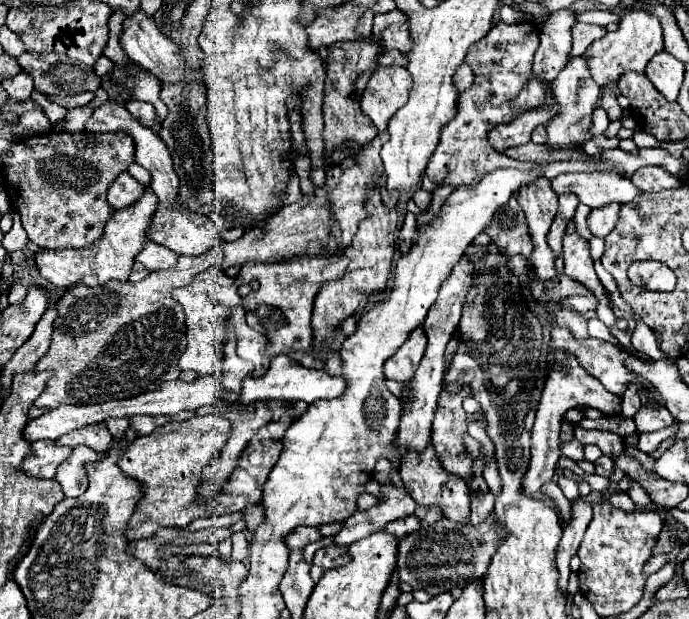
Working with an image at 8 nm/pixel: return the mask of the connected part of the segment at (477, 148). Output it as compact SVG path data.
M498 22L486 38L478 40L466 54L466 64L474 70L474 84L460 96L458 114L456 118L442 130L440 144L432 154L426 174L438 186L476 186L484 174L496 168L520 168L530 170L530 162L518 162L498 152L490 150L490 142L486 138L488 130L498 124L510 122L518 112L512 110L510 102L518 96L518 90L534 76L532 74L532 60L534 50L538 48L538 24L504 24Z

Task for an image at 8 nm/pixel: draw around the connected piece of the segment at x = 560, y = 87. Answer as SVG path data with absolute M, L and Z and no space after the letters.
M578 56L572 58L566 68L558 74L552 86L552 94L556 102L560 104L560 114L546 126L548 130L548 144L554 148L566 148L566 146L578 146L578 140L588 136L588 130L592 126L592 110L596 108L596 102L600 98L600 88L594 80L590 80L590 70L586 66L586 58Z

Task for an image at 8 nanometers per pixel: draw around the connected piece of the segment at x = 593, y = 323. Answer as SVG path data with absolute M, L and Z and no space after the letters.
M592 318L588 320L588 332L590 332L590 336L593 338L597 338L600 340L612 340L612 336L610 336L610 330L602 324L602 322L598 322L598 318Z

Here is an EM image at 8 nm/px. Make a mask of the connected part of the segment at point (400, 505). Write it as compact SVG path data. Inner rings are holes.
M390 482L380 484L378 500L380 502L374 508L352 514L344 522L342 530L334 536L334 544L348 546L356 540L362 540L362 538L382 530L388 522L414 514L414 508L416 508L416 502L412 500L412 496L406 488L396 488Z

